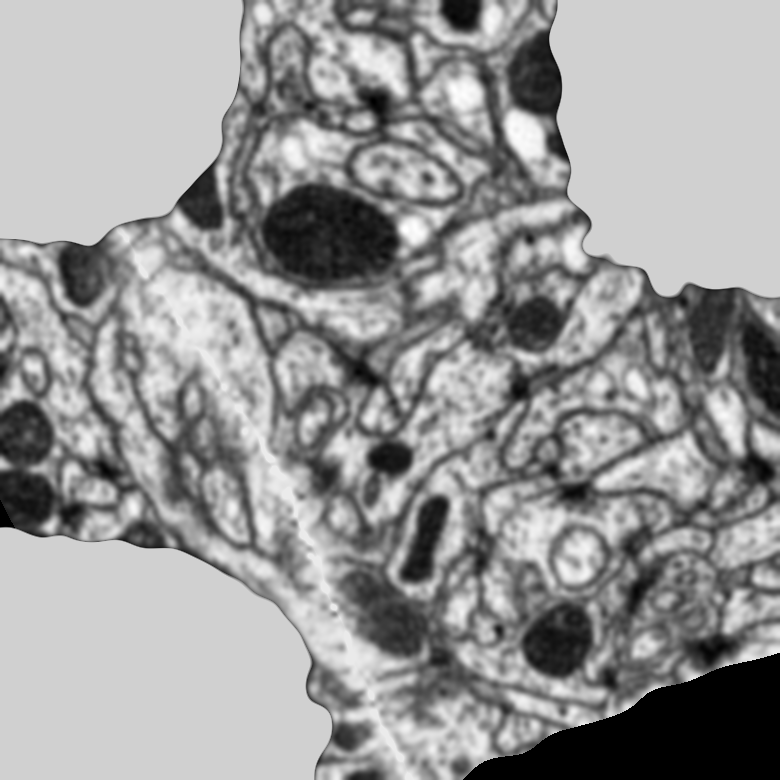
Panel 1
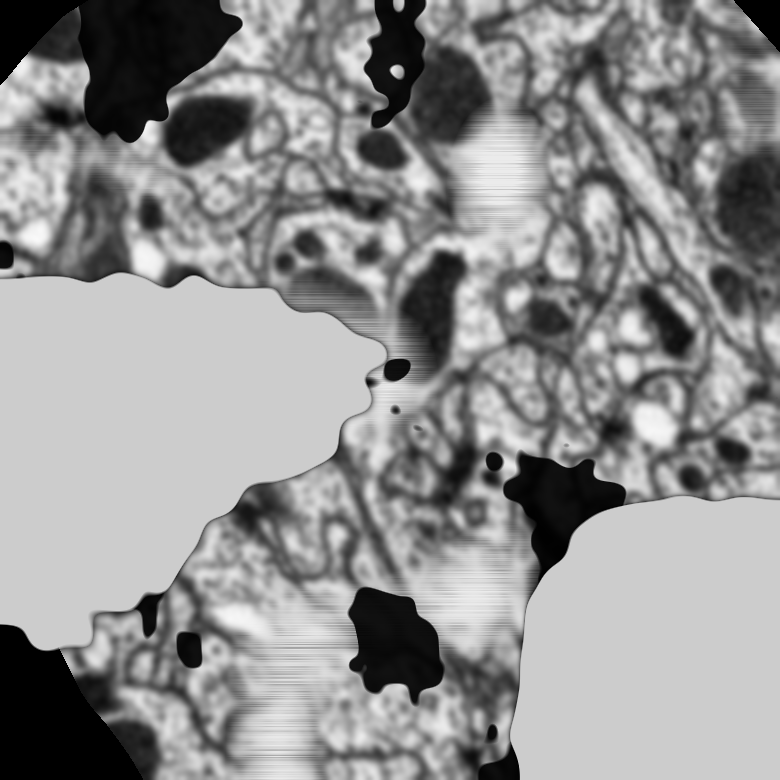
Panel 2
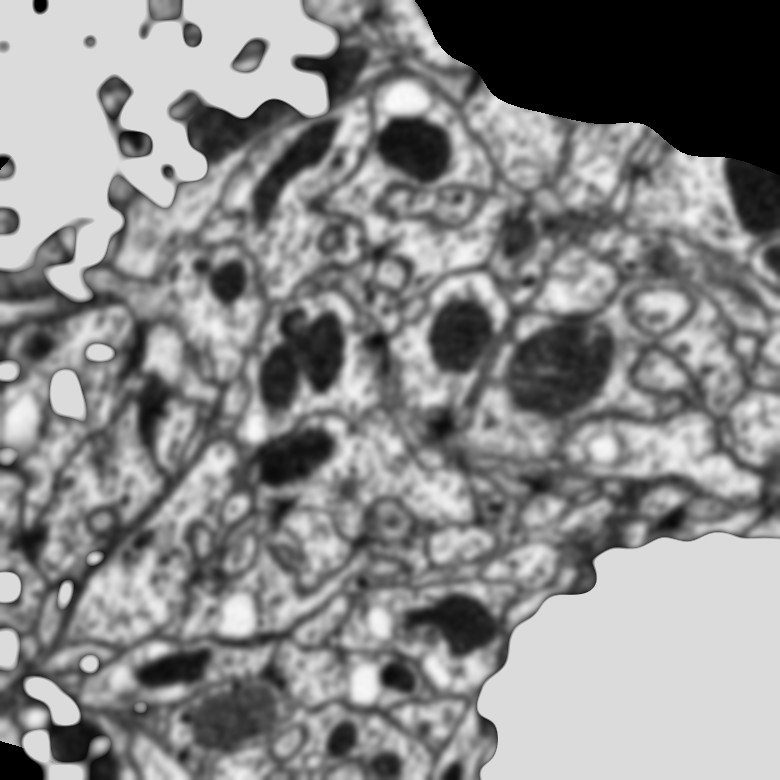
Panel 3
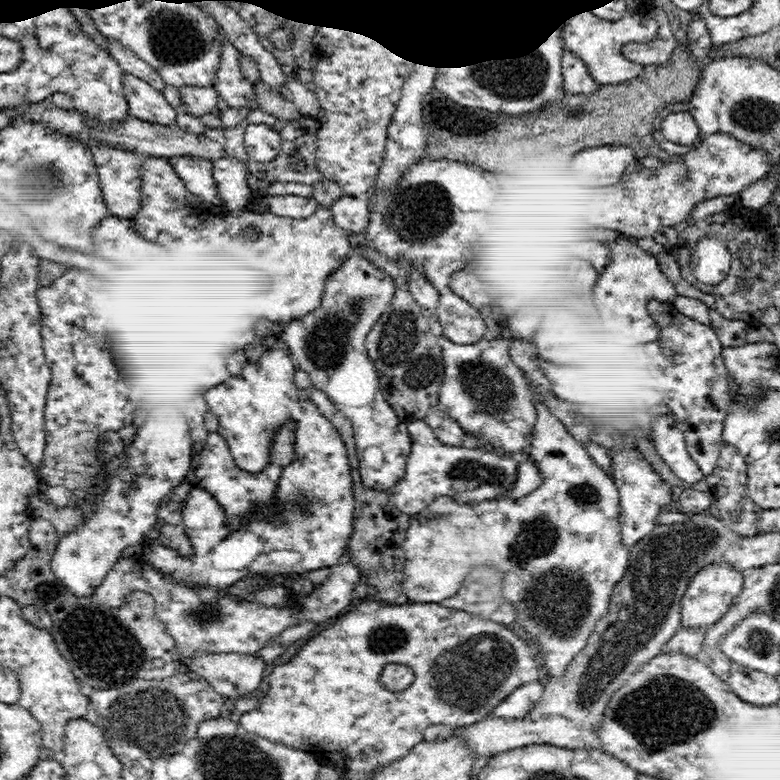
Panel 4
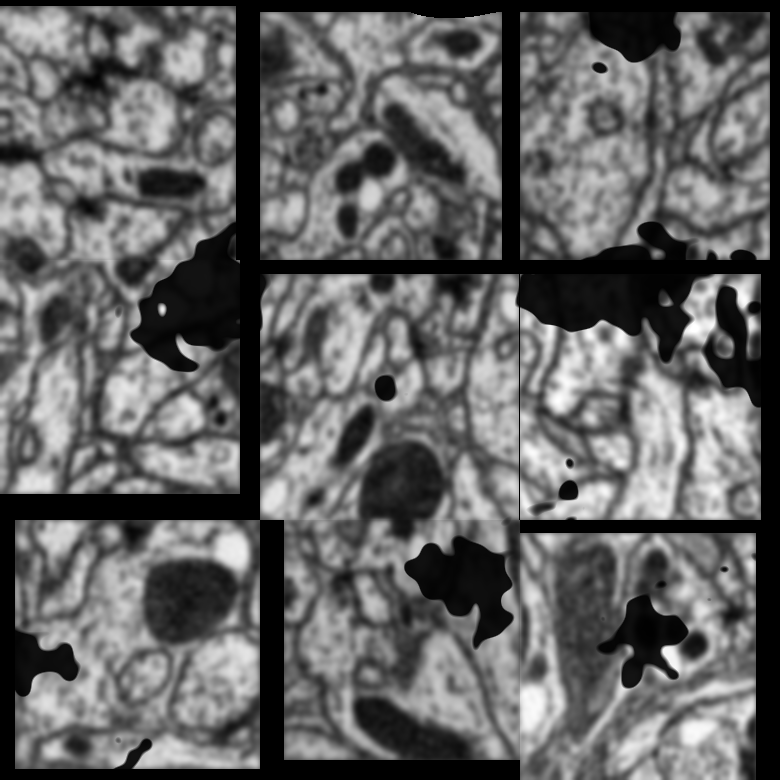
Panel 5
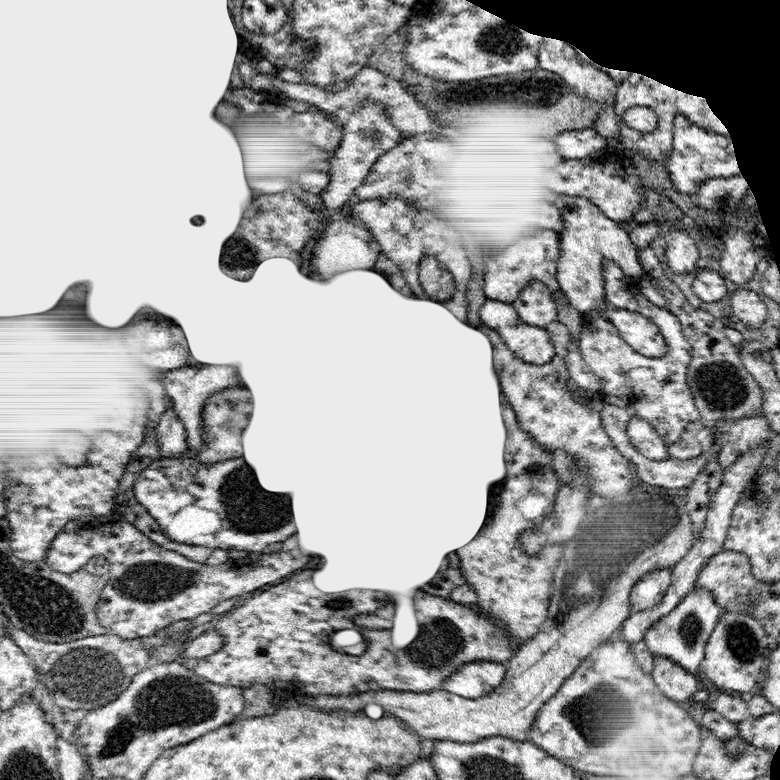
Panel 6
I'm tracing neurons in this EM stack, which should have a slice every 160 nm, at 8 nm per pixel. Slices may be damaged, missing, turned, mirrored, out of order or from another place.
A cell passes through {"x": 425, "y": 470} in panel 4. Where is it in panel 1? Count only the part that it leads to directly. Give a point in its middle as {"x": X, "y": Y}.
{"x": 414, "y": 363}

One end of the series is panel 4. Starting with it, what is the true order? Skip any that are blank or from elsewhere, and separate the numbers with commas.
4, 6, 1, 5, 2, 3

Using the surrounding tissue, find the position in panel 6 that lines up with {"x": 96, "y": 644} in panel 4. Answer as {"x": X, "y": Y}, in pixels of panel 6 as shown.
{"x": 43, "y": 604}

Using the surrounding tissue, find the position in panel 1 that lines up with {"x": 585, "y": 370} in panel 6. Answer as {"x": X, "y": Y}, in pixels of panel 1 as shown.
{"x": 507, "y": 507}

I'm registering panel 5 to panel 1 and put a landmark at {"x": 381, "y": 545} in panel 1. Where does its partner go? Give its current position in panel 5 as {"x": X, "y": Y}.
{"x": 393, "y": 200}

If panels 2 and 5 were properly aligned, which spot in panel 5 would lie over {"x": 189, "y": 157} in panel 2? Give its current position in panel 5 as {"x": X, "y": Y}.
{"x": 472, "y": 733}

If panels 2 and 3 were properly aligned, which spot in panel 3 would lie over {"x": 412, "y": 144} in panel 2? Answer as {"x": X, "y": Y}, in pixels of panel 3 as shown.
{"x": 478, "y": 360}

